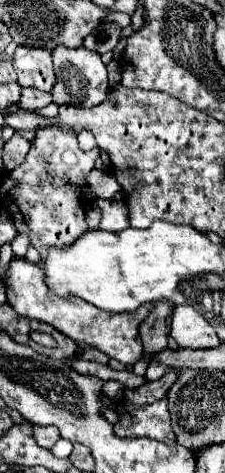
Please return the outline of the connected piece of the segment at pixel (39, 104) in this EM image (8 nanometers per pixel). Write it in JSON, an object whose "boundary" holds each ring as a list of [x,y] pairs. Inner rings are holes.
{"boundary":[[[23,88],[21,90],[21,98],[17,102],[23,110],[41,110],[43,106],[51,104],[51,94],[47,92],[41,92],[41,90],[35,90],[35,88]]]}

